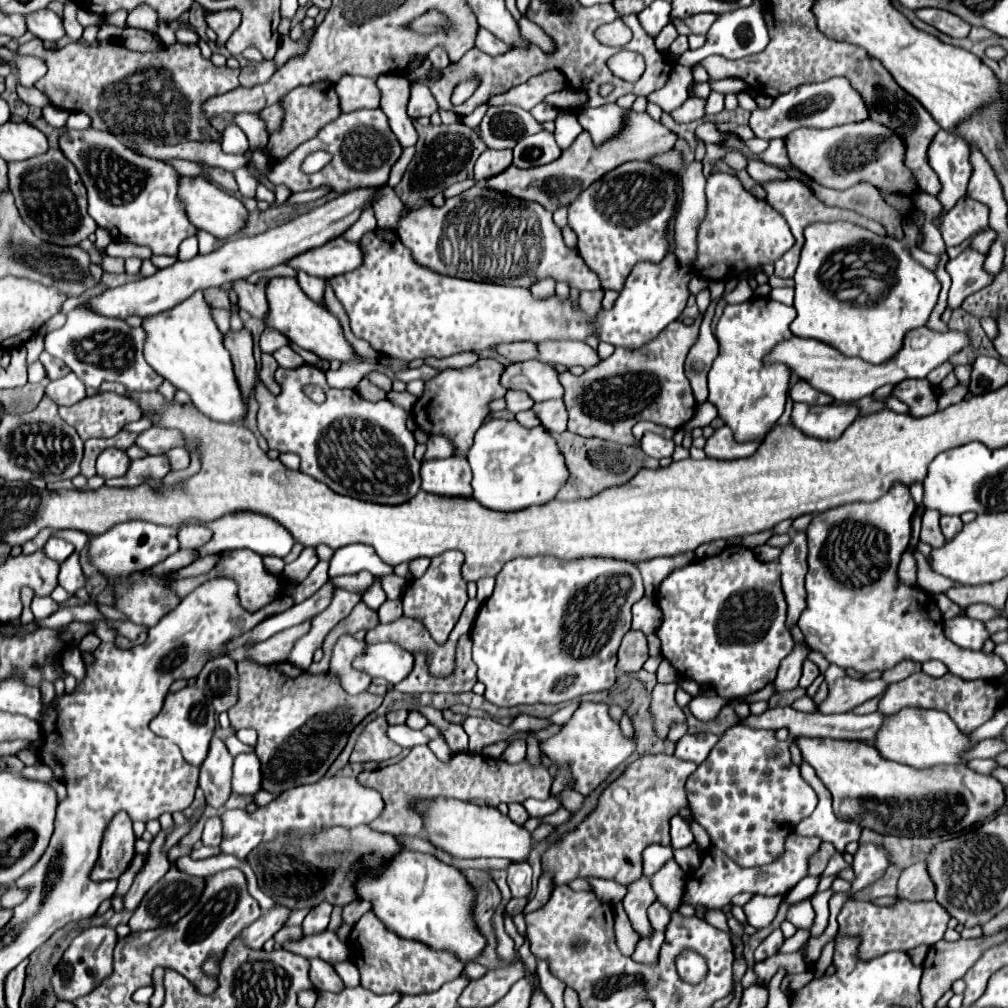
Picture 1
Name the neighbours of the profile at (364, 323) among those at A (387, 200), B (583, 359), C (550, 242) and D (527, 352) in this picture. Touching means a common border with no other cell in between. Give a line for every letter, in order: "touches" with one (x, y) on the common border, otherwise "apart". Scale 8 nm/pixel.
A: touches (385, 228)
B: touches (561, 339)
C: touches (417, 261)
D: touches (516, 340)

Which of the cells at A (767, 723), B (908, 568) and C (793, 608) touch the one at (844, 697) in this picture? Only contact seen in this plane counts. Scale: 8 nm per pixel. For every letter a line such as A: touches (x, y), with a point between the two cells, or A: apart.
A: touches (833, 713)
B: apart
C: apart

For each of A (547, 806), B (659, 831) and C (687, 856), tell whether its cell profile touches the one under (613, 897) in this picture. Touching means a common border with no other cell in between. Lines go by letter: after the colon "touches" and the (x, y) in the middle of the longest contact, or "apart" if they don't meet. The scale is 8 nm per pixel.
A: apart
B: touches (609, 879)
C: apart

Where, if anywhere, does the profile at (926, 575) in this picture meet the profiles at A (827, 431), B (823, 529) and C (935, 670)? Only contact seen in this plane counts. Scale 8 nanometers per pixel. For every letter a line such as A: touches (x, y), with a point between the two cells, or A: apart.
A: apart
B: touches (924, 590)
C: apart

